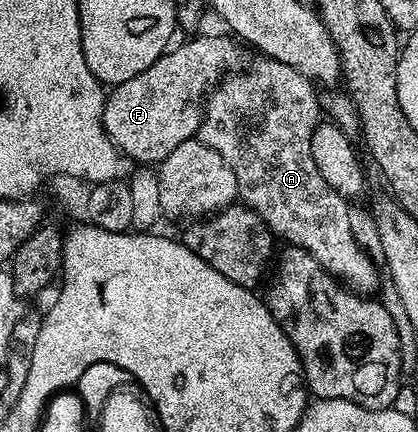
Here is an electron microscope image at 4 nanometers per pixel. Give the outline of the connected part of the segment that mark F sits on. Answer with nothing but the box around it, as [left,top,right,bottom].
[104,34,238,165]

